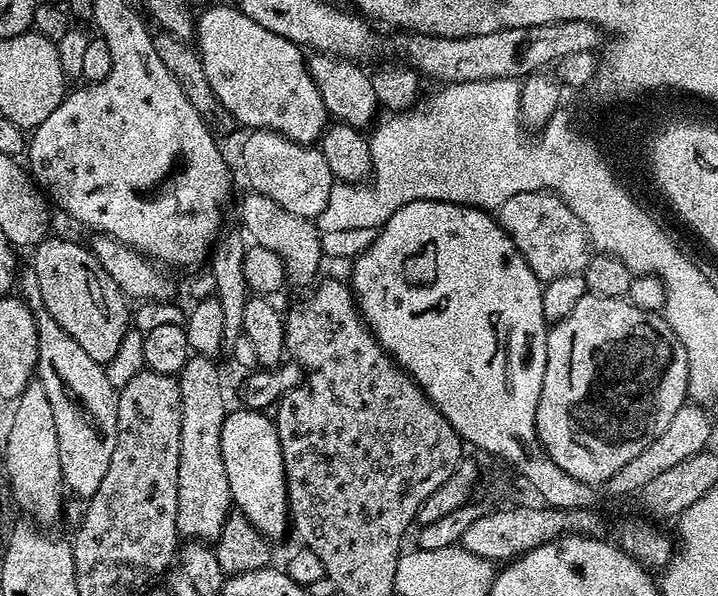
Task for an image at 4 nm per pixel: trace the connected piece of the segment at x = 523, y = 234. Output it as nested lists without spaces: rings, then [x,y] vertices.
[[[555,191],[527,192],[516,194],[498,209],[500,225],[508,231],[510,238],[526,258],[526,262],[542,282],[554,278],[566,278],[566,274],[581,274],[590,259],[590,241],[578,214],[565,202],[563,196],[557,196]]]

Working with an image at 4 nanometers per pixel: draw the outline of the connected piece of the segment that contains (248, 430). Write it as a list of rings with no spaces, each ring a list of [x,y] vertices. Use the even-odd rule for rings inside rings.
[[[240,406],[237,412],[229,411],[224,418],[222,426],[222,462],[226,466],[226,478],[230,482],[230,494],[232,495],[233,505],[246,518],[250,518],[253,526],[260,531],[263,536],[267,536],[269,541],[276,542],[276,539],[283,534],[284,531],[289,531],[290,517],[288,514],[288,491],[286,490],[286,478],[284,477],[284,463],[282,462],[282,446],[278,442],[278,430],[271,415],[265,414],[263,411],[252,411],[251,409]]]

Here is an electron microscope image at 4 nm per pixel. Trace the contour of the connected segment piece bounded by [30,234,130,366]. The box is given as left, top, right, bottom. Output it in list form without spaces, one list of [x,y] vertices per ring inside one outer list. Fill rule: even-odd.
[[[55,234],[49,235],[31,249],[30,266],[38,274],[39,289],[42,290],[42,301],[45,308],[62,330],[78,342],[94,362],[108,365],[118,354],[122,338],[130,331],[129,301],[123,292],[106,274],[98,262],[91,247],[75,244],[72,240],[63,240]]]

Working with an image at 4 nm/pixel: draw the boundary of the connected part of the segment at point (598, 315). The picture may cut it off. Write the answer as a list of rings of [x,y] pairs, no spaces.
[[[591,294],[583,296],[578,302],[578,306],[574,306],[574,310],[570,310],[567,318],[551,325],[548,334],[546,374],[542,378],[542,394],[536,411],[536,434],[540,437],[540,445],[555,464],[562,466],[562,470],[566,470],[566,474],[570,474],[570,478],[578,478],[583,484],[589,486],[607,485],[608,480],[614,478],[614,474],[618,474],[618,470],[622,470],[626,466],[626,462],[638,458],[642,454],[642,450],[651,446],[662,432],[674,422],[674,416],[678,414],[678,410],[684,408],[689,399],[689,374],[690,366],[688,365],[686,346],[678,338],[678,334],[674,334],[674,330],[659,311],[647,312],[639,309],[627,298],[602,298]]]

